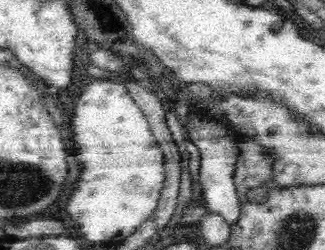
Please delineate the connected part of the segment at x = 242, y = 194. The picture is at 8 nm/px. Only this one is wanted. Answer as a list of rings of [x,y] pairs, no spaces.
[[[253,138],[238,140],[238,158],[235,169],[235,186],[241,205],[247,203],[247,193],[257,187],[270,185],[274,159],[260,149]]]

